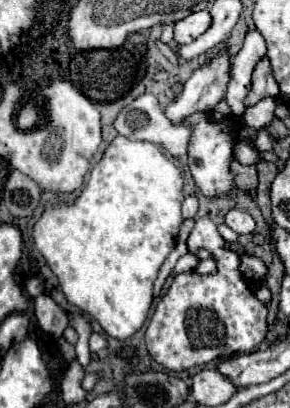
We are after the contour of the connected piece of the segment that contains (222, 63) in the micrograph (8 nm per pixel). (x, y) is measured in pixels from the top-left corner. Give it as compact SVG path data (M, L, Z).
M223 50L209 64L195 70L193 76L183 84L181 94L173 98L165 108L167 118L175 126L181 126L183 120L189 118L189 114L211 110L225 96L227 82L229 82L229 56Z

